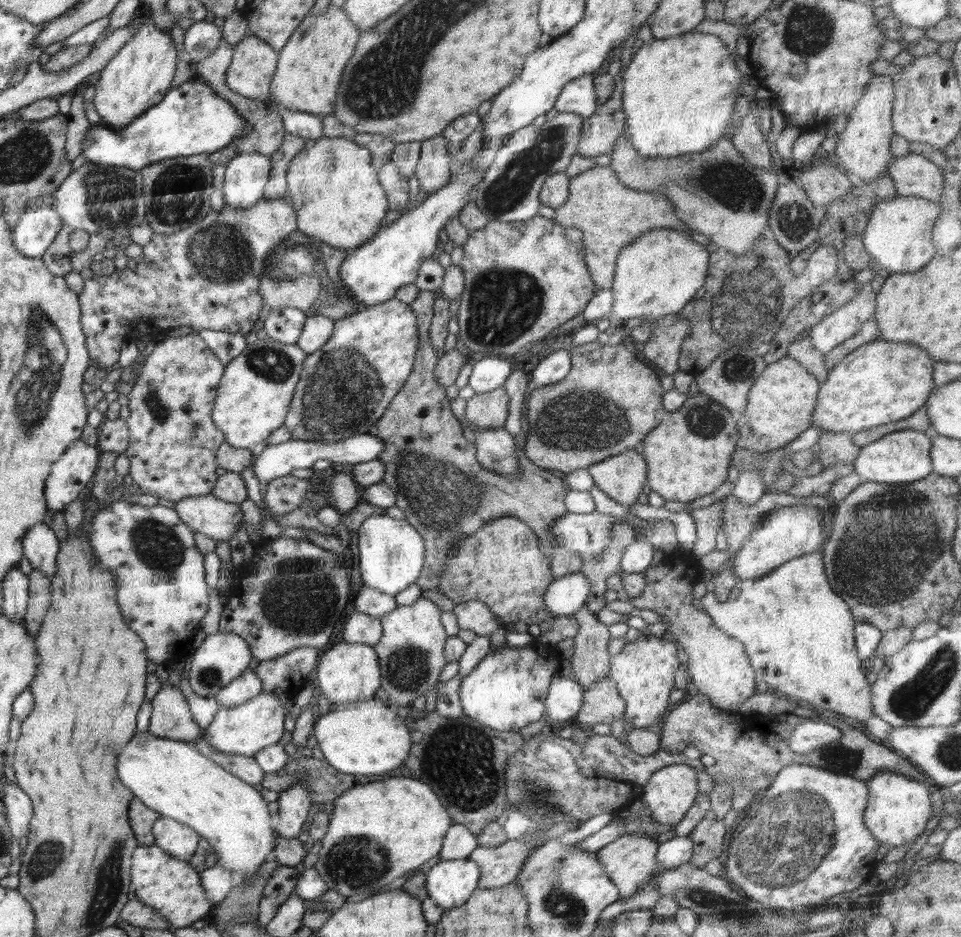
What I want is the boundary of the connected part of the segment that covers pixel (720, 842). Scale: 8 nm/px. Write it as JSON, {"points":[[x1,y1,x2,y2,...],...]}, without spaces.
{"points":[[710,810,700,824,689,834,693,843,693,855,690,857,689,863,696,868,704,866,718,858,724,851,724,837,726,836,726,828,722,819,718,819,714,811]]}

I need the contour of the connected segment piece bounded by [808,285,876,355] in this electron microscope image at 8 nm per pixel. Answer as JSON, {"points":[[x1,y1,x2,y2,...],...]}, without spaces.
{"points":[[862,285,855,297,817,322,808,337,814,349,826,355,855,336,862,325,875,316,875,295,869,285]]}

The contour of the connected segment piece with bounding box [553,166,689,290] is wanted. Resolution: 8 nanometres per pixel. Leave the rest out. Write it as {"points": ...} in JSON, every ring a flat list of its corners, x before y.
{"points":[[594,167,586,172,582,172,578,176,570,179,569,195,561,207,555,209,553,220,566,228,580,228,583,232,583,245,585,250,585,261,592,282,597,286,598,290,603,288,612,288,615,273,615,264,619,252,632,240,636,240,640,234,652,229,672,228,689,232,689,228,684,226,684,222,680,222,676,218,675,210,670,206,670,202,661,194,652,194,652,191,638,192,630,190,617,177,617,174,610,168]]}

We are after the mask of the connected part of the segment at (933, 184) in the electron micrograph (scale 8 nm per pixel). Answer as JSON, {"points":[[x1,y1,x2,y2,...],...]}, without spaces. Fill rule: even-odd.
{"points":[[924,154,894,157,886,169,898,197,922,197,939,202,944,190,943,174]]}

